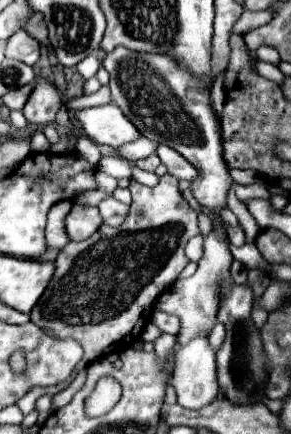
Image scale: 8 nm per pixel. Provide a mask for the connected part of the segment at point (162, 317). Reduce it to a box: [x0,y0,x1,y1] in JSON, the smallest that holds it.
[151,310,179,334]

